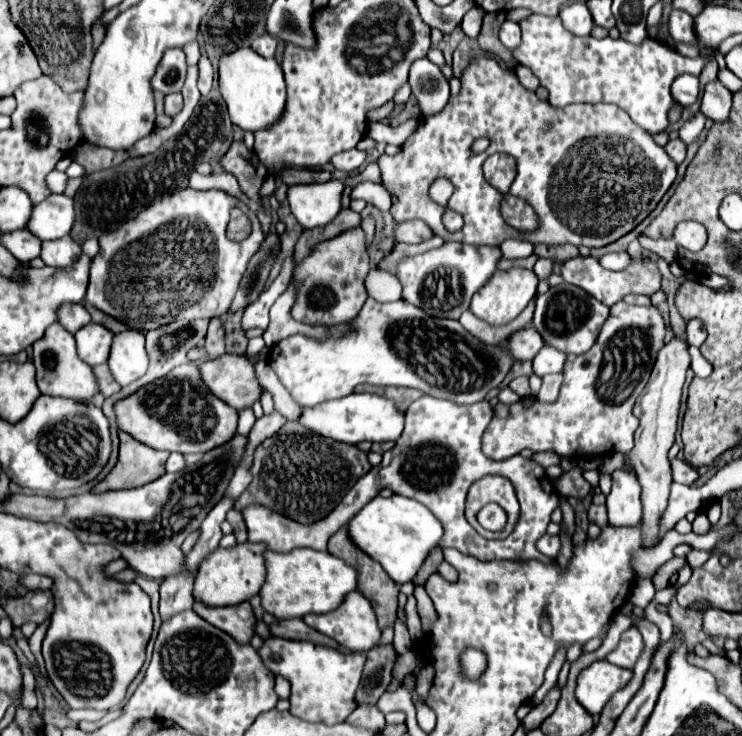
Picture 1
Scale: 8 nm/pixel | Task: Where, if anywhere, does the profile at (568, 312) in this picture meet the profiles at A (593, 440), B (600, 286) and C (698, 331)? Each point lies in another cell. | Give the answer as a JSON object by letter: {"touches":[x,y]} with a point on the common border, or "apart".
{"A":{"touches":[596,339]},"B":{"touches":[588,293]},"C":"apart"}

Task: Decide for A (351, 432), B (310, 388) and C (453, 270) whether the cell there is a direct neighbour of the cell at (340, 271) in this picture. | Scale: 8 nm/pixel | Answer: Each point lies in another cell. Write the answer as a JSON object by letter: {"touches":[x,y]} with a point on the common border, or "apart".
{"A":"apart","B":{"touches":[360,309]},"C":"apart"}

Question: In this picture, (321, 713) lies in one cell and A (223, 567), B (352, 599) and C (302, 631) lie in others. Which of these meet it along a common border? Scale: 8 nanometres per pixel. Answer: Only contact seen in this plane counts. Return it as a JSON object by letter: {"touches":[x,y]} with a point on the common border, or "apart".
{"A":"apart","B":{"touches":[353,651]},"C":{"touches":[306,640]}}

